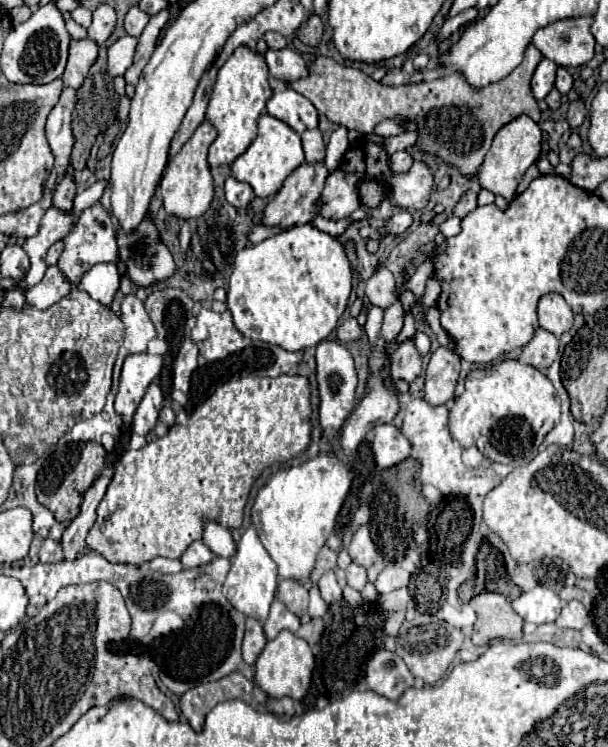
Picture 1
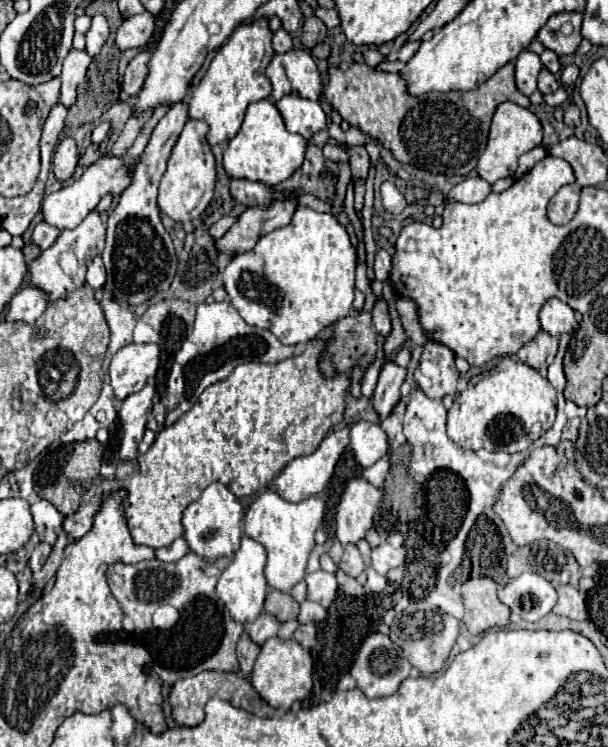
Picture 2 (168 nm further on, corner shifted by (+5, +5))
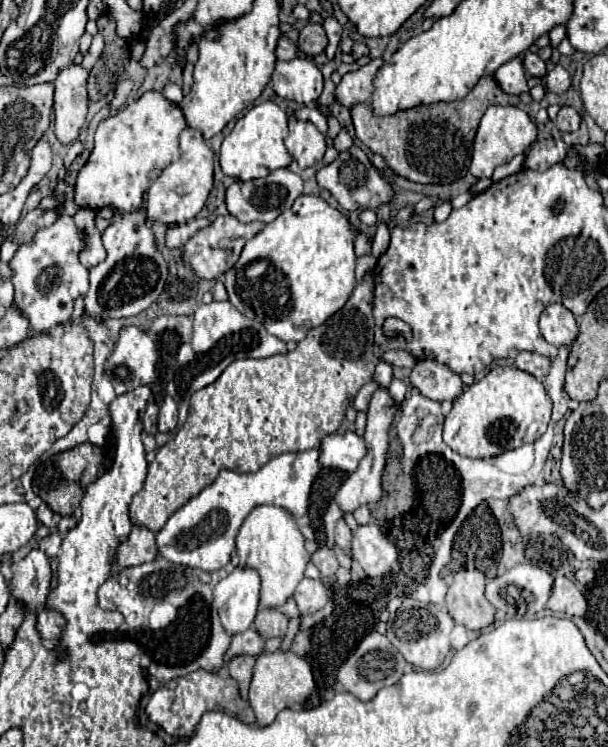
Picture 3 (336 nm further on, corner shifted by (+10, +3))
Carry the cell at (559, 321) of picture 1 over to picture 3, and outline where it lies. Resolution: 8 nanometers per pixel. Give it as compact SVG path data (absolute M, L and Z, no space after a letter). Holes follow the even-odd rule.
M550 304L540 316L540 332L554 346L572 344L578 336L574 314L562 304Z

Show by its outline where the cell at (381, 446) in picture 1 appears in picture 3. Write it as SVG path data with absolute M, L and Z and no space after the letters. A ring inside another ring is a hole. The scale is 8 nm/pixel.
M354 432L344 434L328 434L320 442L320 466L332 470L354 472L362 456L366 454L364 440Z

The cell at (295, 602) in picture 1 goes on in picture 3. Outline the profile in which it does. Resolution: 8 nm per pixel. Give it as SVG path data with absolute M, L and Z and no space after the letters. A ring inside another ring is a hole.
M278 608L258 610L254 620L254 630L258 630L258 634L262 634L264 640L284 638L286 628L288 628L288 618Z

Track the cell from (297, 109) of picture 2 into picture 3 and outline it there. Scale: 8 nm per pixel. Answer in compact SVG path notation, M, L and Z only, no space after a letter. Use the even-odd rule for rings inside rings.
M290 116L288 128L290 128L290 134L286 138L286 148L290 150L294 162L300 168L318 164L326 150L324 134L320 134L312 122L300 122L292 116Z

